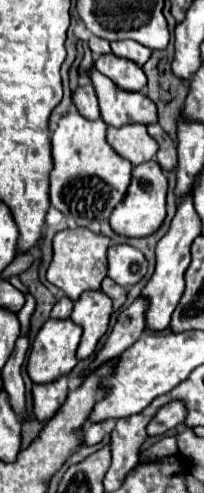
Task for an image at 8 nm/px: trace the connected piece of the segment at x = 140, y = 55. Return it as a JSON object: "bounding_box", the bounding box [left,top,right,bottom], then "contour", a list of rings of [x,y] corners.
{"bounding_box":[111,41,151,65],"contour":[[[113,41],[111,49],[115,55],[135,61],[137,65],[145,65],[145,61],[151,57],[151,49],[135,43],[135,41]]]}

